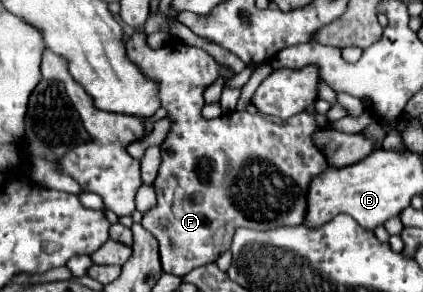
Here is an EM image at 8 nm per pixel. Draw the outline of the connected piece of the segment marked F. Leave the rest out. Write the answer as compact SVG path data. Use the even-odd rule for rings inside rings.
M134 32L130 42L126 44L126 56L142 70L142 74L146 74L146 78L158 82L160 104L168 114L166 118L172 120L170 132L160 146L162 164L154 180L158 202L156 206L146 210L142 218L142 226L150 230L160 242L160 260L164 272L184 276L198 266L216 262L216 258L230 248L234 228L238 226L268 230L286 224L302 224L306 212L308 184L314 176L328 168L324 156L318 152L318 148L314 148L310 138L312 132L318 128L312 114L296 114L284 126L272 124L250 112L228 112L214 120L206 120L202 116L204 88L212 84L218 76L222 76L224 82L233 76L225 66L212 60L208 52L186 46L178 40L170 40L166 46L150 50L144 42L140 44L140 32Z

